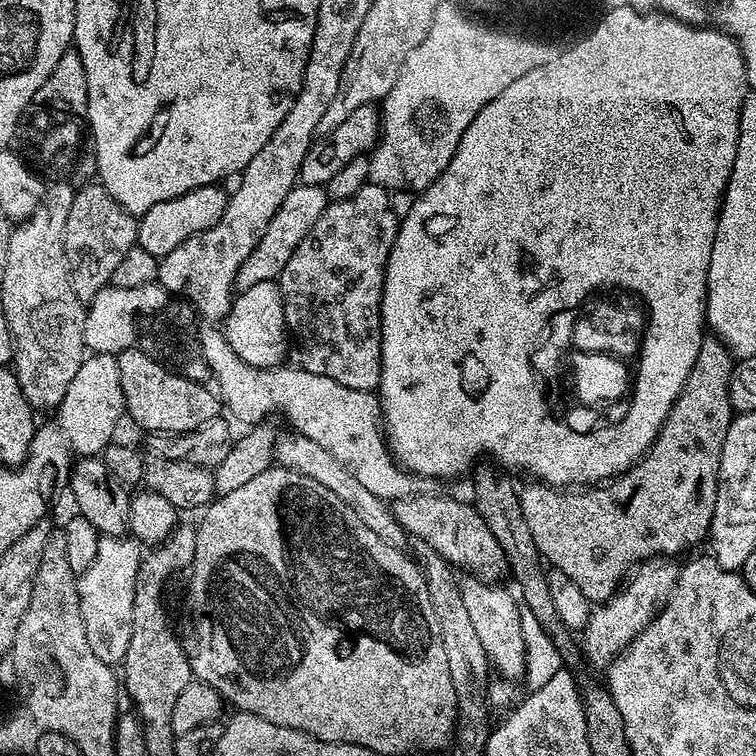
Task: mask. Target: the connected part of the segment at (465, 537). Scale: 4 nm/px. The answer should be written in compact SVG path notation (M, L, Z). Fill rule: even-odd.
M417 491L406 498L398 498L391 501L390 507L394 518L402 525L404 531L411 537L417 538L421 543L429 544L440 556L444 557L449 564L465 573L479 576L482 580L493 582L503 581L503 576L509 575L506 554L502 552L502 546L498 544L498 538L490 532L490 526L478 514L478 510L471 503L464 500L455 500L452 496L435 496L432 492Z

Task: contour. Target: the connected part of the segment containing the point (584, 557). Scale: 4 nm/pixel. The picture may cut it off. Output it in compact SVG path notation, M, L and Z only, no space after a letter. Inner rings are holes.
M715 338L702 339L697 357L694 358L694 366L690 370L690 374L686 378L686 382L674 402L670 414L664 419L664 425L660 427L660 433L656 436L656 441L652 443L652 447L632 467L628 468L625 472L621 472L618 476L613 476L603 486L588 486L583 490L565 490L563 487L543 482L528 482L532 484L519 489L522 514L526 518L526 526L530 526L530 534L534 538L534 546L538 546L541 557L553 569L566 574L567 578L570 578L570 581L574 582L575 586L578 586L578 589L582 590L582 594L590 602L603 602L610 599L617 588L624 583L629 573L637 566L643 564L645 560L679 557L679 552L684 552L687 548L694 547L703 536L705 539L711 533L712 519L714 518L714 502L718 498L718 466L722 458L722 442L726 442L726 430L730 426L734 415L734 409L730 402L730 394L728 393L728 383L732 377L733 367L734 357L722 341Z

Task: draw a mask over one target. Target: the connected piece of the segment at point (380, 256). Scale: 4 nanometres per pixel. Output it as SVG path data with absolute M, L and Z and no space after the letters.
M366 183L358 194L354 194L345 200L334 200L328 205L328 209L314 222L310 234L298 242L298 250L290 254L290 262L282 270L278 281L282 302L284 303L284 320L288 324L291 339L300 347L299 367L306 369L310 374L322 374L326 378L334 378L334 382L342 382L342 386L350 386L350 390L362 390L363 392L376 392L380 387L380 363L382 362L382 322L380 321L380 307L382 306L382 290L384 289L384 271L388 265L388 255L394 246L394 238L398 227L398 217L391 208L389 189L374 183Z

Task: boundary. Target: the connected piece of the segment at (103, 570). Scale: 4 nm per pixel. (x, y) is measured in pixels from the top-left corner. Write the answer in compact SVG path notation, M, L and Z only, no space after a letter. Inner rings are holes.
M127 535L101 536L98 554L86 571L79 573L76 585L86 638L102 662L116 666L123 661L126 646L130 646L130 630L134 618L134 586L138 578L142 548Z

